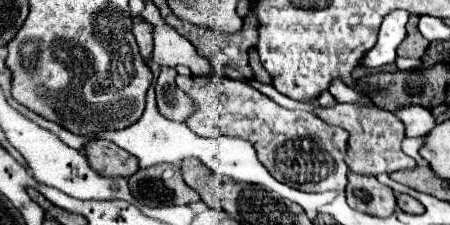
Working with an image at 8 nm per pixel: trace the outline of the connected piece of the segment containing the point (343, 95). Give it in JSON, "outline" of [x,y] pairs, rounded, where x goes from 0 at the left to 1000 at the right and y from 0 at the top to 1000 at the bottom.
{"outline":[[[742,351],[738,369],[733,369],[733,396],[729,396],[733,413],[738,413],[738,431],[747,440],[747,449],[782,449],[782,458],[791,458],[791,467],[822,467],[822,449],[813,440],[813,431],[804,431],[804,422],[796,422],[796,413],[787,413],[782,396],[773,396],[769,378],[764,378],[764,360],[751,360],[751,351]]]}

